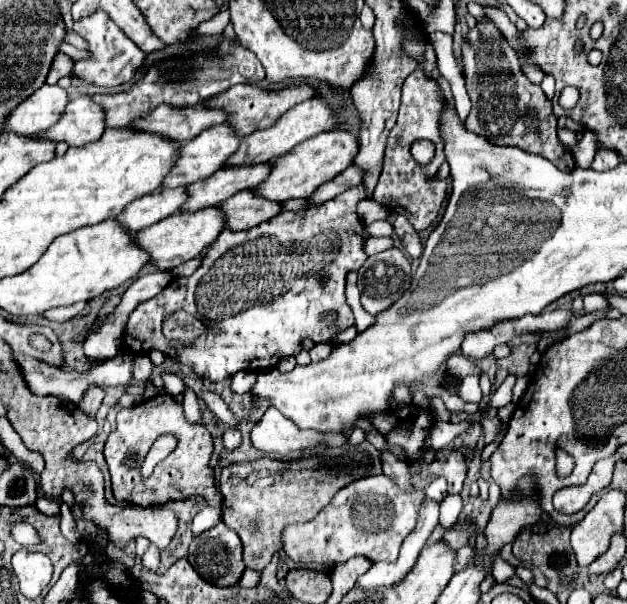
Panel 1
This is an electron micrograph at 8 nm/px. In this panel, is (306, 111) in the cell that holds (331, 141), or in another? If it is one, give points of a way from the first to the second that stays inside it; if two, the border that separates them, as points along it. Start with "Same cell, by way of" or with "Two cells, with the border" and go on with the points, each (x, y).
Two cells, with the border (270, 163), (277, 156), (282, 156), (292, 151), (297, 144), (321, 132), (332, 131), (336, 127)

